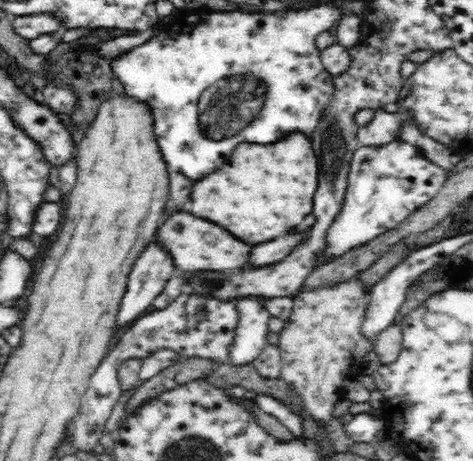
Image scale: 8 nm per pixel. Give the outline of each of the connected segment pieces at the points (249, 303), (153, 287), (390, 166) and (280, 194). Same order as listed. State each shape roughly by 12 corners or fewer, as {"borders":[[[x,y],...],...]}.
{"borders":[[[266,297],[236,301],[239,320],[230,362],[256,360],[268,344]],[[150,246],[127,276],[116,330],[148,312],[176,270]],[[421,151],[354,152],[317,265],[402,225],[447,170]],[[312,144],[238,146],[190,212],[242,242],[288,234],[318,186]]]}

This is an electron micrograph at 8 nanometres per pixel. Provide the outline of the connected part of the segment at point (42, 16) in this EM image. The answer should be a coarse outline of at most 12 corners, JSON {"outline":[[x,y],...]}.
{"outline":[[52,13],[13,16],[12,27],[27,41],[61,32]]}

